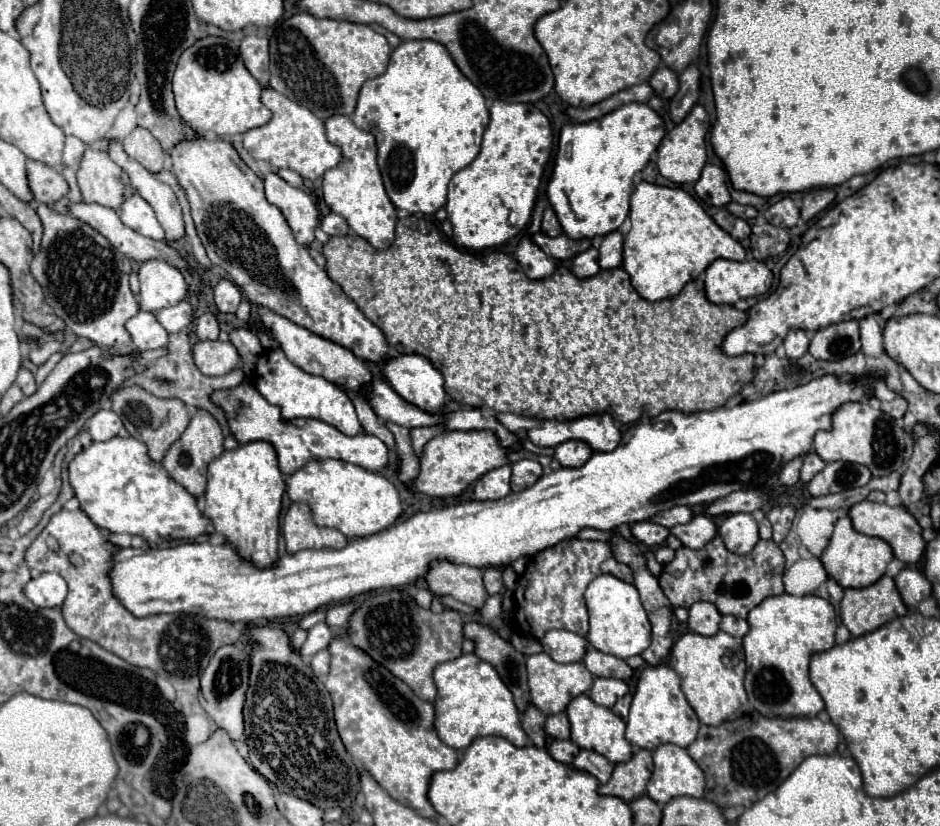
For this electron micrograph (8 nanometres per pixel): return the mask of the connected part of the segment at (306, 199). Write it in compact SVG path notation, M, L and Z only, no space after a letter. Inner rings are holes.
M278 174L264 176L266 198L272 204L278 204L284 218L288 220L296 240L302 246L308 246L316 240L314 232L320 224L320 212L314 200L300 188L292 188Z

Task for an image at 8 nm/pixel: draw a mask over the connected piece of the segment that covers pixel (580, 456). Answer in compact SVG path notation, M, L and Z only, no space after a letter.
M568 440L568 442L562 442L556 452L554 452L554 458L562 464L562 466L582 466L588 458L592 456L592 450L586 442L580 442L580 440Z

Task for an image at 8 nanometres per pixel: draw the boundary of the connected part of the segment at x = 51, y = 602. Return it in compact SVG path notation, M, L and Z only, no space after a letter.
M48 572L48 574L40 574L38 578L32 578L24 586L24 592L30 598L30 602L34 602L34 606L38 608L56 608L62 606L68 594L68 586L60 574Z

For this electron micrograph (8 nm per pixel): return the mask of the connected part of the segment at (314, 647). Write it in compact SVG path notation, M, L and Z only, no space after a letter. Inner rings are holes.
M320 622L320 624L312 626L312 628L308 630L308 638L306 638L304 646L300 648L302 658L308 660L308 658L310 658L312 654L316 654L318 650L328 648L330 640L332 640L332 632L330 632L330 628L328 628L326 622Z

